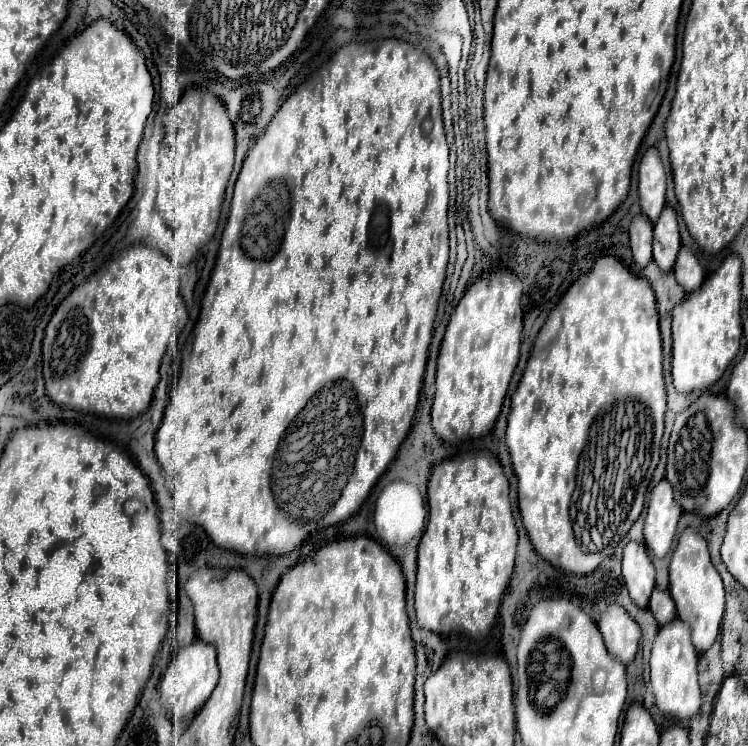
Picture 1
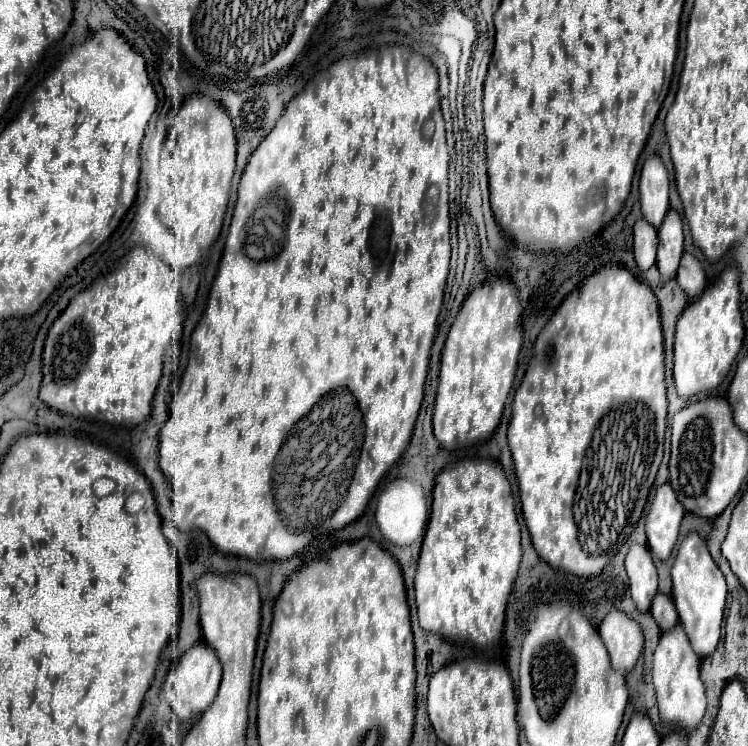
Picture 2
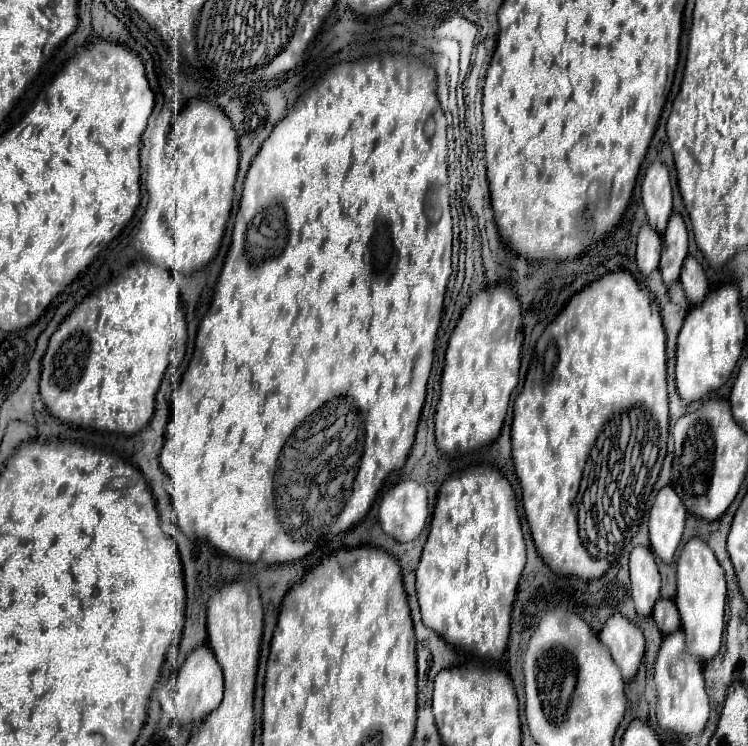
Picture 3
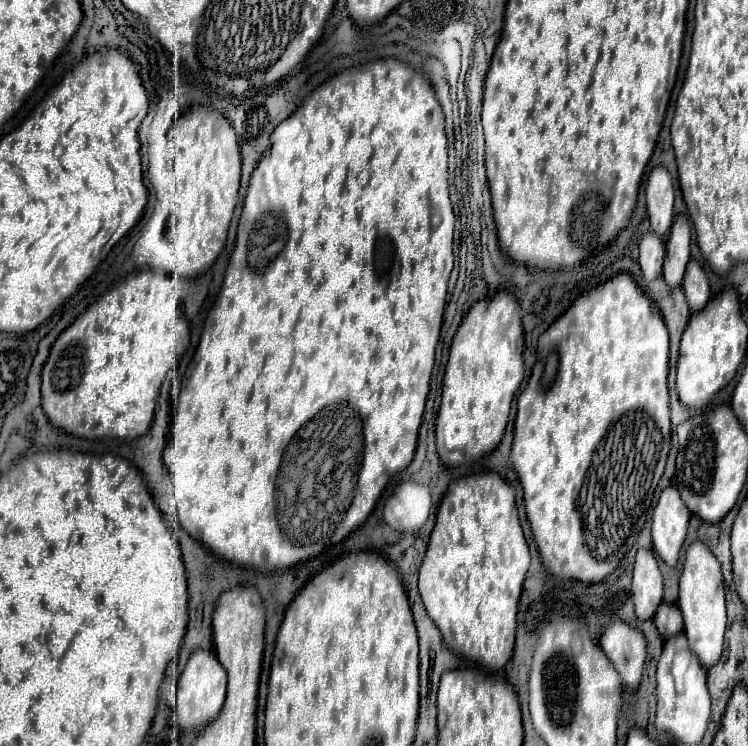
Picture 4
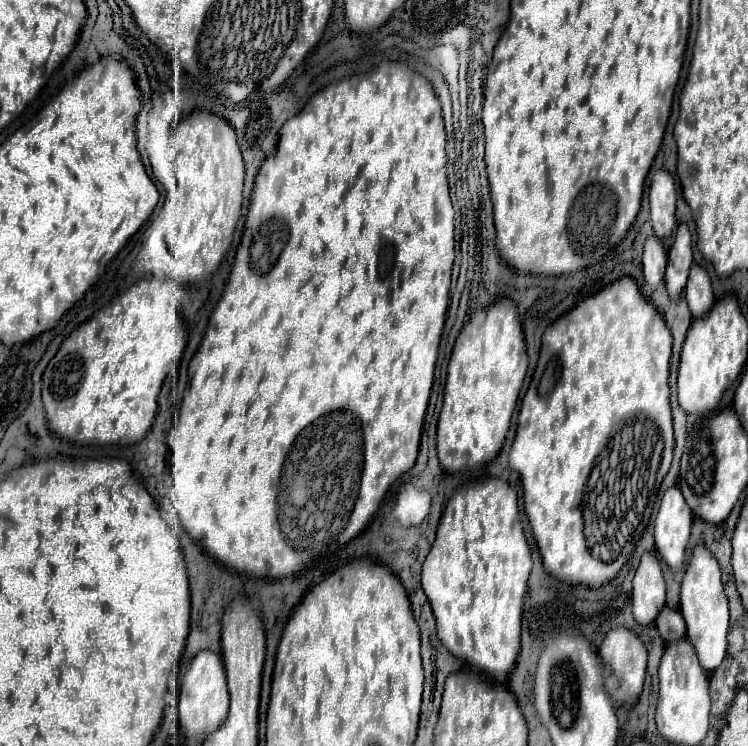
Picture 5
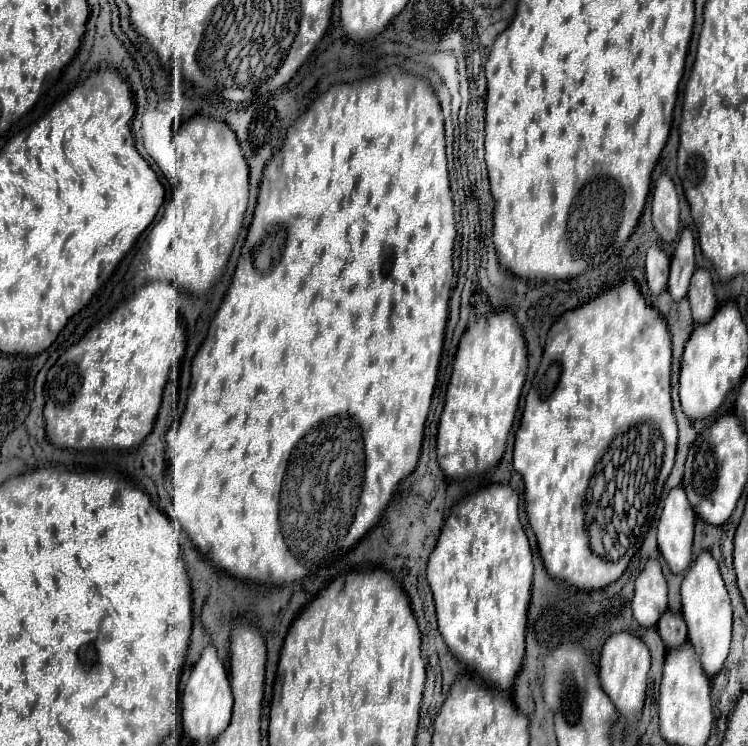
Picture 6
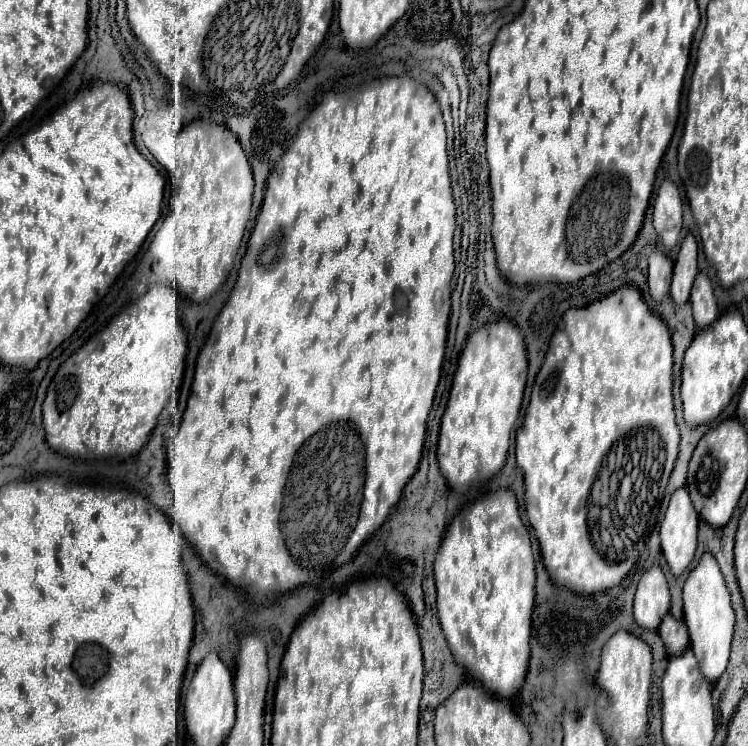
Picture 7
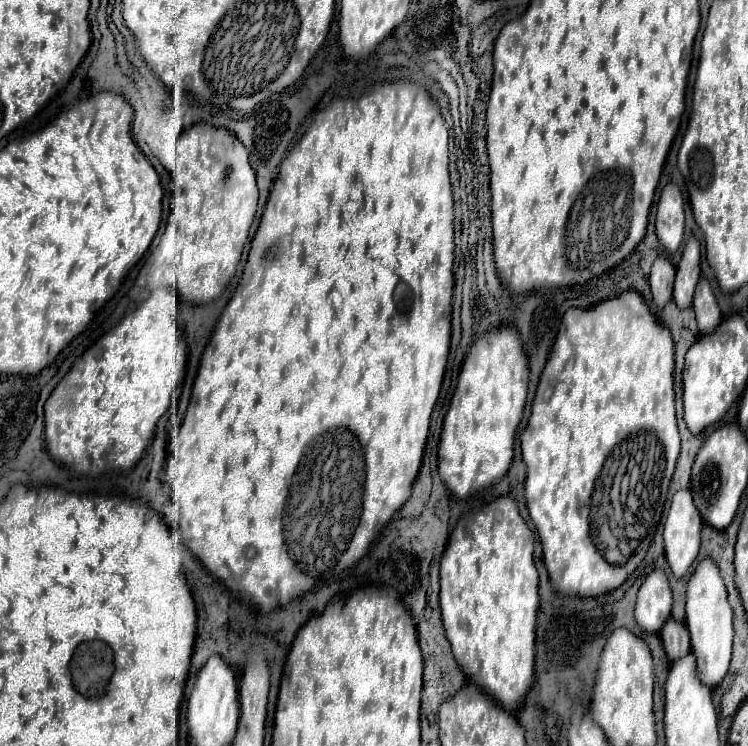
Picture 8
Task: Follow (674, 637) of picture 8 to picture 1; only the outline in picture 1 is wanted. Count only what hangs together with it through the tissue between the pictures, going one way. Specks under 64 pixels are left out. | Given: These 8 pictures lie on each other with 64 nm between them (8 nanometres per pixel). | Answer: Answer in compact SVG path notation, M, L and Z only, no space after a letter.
M654 588L652 596L650 596L648 610L652 612L652 616L656 618L656 622L660 626L668 624L676 616L676 608L674 608L672 596L668 594L668 590L660 590L660 588Z

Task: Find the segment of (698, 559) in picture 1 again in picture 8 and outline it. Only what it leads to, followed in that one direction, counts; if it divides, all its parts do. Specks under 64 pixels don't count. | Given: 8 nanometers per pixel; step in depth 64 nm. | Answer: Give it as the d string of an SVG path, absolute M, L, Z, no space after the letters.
M712 558L702 560L686 584L686 626L690 630L692 652L698 660L700 680L714 688L722 682L732 652L732 608L726 598L726 586L722 582L720 570Z

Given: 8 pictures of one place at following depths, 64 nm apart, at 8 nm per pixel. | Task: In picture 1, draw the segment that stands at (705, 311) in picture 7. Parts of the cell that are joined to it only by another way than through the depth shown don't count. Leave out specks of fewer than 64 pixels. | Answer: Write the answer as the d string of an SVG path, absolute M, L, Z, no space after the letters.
M682 246L678 256L676 256L676 264L674 264L674 274L676 280L680 282L680 286L684 286L686 292L694 292L700 288L702 280L704 280L704 270L698 264L696 256L692 254L690 248Z

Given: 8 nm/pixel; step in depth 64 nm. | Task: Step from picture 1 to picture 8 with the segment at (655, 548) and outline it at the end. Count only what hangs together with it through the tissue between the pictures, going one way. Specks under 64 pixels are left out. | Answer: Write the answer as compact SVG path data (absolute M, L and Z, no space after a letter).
M678 490L664 524L664 552L676 578L682 578L688 572L698 554L700 528L702 518L692 502L690 490Z

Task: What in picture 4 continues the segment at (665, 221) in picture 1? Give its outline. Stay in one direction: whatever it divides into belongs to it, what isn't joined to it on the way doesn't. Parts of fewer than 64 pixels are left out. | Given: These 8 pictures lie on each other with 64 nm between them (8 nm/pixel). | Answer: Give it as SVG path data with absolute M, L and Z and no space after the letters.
M678 214L674 218L668 242L666 242L666 256L664 256L664 282L672 288L682 284L682 276L684 276L684 268L686 262L690 260L690 226L688 220Z

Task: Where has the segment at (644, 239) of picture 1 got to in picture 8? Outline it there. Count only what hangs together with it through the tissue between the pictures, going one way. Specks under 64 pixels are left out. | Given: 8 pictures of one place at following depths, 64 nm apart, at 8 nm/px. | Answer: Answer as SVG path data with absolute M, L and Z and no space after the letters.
M658 256L652 264L650 270L650 290L654 296L654 302L658 304L658 308L662 308L664 304L668 304L672 300L672 282L676 276L676 268L670 264L670 260L666 260L664 256Z

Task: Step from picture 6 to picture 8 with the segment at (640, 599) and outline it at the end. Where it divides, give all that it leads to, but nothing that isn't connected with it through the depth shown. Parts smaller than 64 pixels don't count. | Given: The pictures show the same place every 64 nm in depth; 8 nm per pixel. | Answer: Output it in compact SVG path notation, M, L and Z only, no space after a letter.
M656 568L644 578L638 590L638 600L634 608L636 622L642 626L642 630L656 634L660 626L670 618L670 608L672 596L668 578L660 568Z

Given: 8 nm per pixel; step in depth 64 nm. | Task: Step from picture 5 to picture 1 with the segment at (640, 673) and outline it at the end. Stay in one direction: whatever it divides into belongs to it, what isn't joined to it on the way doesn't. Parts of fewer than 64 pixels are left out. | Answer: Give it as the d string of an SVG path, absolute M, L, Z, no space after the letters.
M610 604L598 620L598 628L604 636L606 648L610 654L620 658L624 664L630 664L636 656L640 642L640 628L628 616L628 612L618 604Z

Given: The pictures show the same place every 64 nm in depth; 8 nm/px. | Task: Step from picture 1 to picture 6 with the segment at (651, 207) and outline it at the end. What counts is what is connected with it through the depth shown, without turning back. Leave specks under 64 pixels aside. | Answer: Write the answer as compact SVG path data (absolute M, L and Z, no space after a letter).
M660 174L652 194L652 224L664 242L670 242L678 236L680 232L678 216L680 208L678 208L676 186L668 174Z

